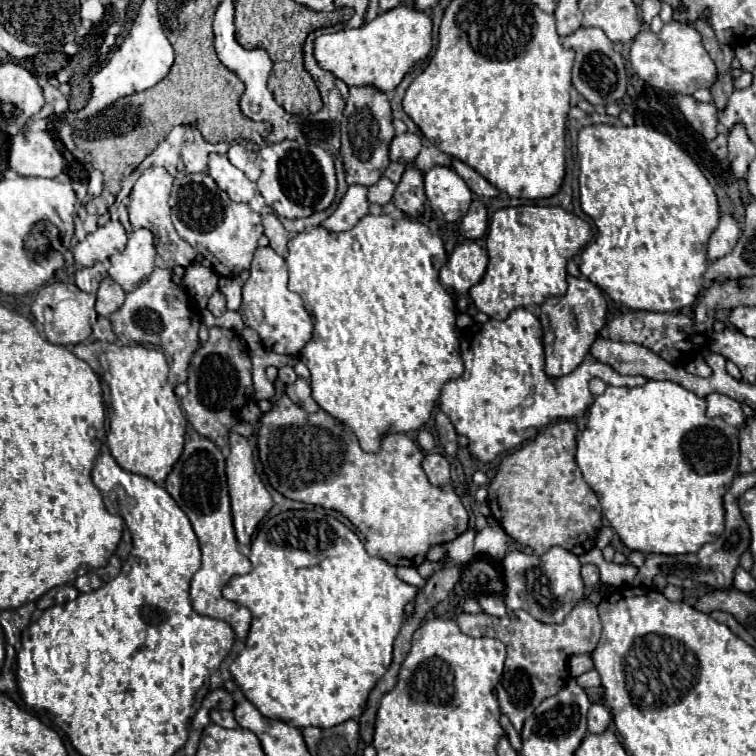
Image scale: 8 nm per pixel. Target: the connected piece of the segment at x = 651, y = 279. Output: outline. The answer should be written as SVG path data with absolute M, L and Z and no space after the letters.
M588 125L580 131L578 135L578 161L580 165L579 174L579 193L580 203L582 203L582 211L588 213L596 227L598 227L598 235L584 247L582 251L582 265L580 265L580 273L592 281L600 291L604 291L606 295L610 295L616 303L626 305L628 309L646 309L646 311L680 311L682 307L688 307L696 301L702 285L704 285L704 269L706 265L706 245L708 239L712 235L712 231L718 225L720 219L720 209L718 209L718 201L716 201L716 193L712 189L712 185L708 183L708 179L704 177L704 173L698 169L698 165L690 159L690 155L678 147L672 139L668 139L666 135L658 133L656 129L652 129L651 125L633 125L624 127L624 125Z

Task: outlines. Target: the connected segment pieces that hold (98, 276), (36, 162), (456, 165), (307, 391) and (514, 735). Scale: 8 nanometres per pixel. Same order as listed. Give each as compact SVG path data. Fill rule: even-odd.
M96 263L92 267L76 271L76 285L78 285L78 289L82 289L86 293L96 293L96 289L104 277L108 277L104 265Z
M26 129L12 139L10 167L26 177L58 177L64 171L65 159L56 149L48 131Z
M452 159L452 165L450 165L464 181L466 181L466 185L472 189L472 193L474 195L478 195L478 197L482 197L482 199L492 199L492 197L496 197L498 195L498 189L494 187L494 185L490 185L484 177L480 177L472 167L468 167L466 163L462 163L462 161L458 161L458 159Z
M298 379L296 383L286 387L286 395L300 405L306 413L316 413L320 409L320 405L312 399L312 389L310 389L310 381L308 379Z
M501 715L500 724L503 727L503 729L505 730L507 737L508 737L511 745L513 746L513 748L516 751L520 751L520 749L522 747L522 740L521 740L520 733L518 733L514 729L514 727L510 723L509 719L505 715Z

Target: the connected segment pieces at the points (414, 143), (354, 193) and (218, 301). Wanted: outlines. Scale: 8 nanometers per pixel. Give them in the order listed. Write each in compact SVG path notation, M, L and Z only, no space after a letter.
M402 133L396 135L390 143L390 161L404 161L412 163L416 155L420 153L420 137L414 133Z
M350 185L346 195L342 197L338 209L322 223L328 231L348 231L352 229L364 215L368 215L368 199L364 185Z
M216 291L216 293L210 297L210 301L208 301L208 311L210 311L214 317L220 317L220 315L226 311L226 297L224 297L220 291Z

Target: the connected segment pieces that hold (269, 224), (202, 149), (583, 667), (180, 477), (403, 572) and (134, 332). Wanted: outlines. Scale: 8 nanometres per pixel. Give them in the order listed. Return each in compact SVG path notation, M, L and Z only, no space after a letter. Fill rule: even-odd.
M274 213L262 215L262 225L264 225L264 235L270 239L270 247L278 253L278 255L286 255L286 243L288 243L288 231L284 229L284 225L278 221L278 217Z
M178 125L178 127L174 127L174 129L168 133L168 137L154 149L154 153L150 153L150 155L138 165L138 169L136 169L130 177L126 177L126 179L122 181L122 193L120 193L120 197L126 197L126 195L130 193L132 185L136 183L136 179L138 179L138 177L142 175L142 171L148 169L150 165L166 167L175 178L182 177L185 173L202 173L202 171L206 171L208 153L212 153L212 151L216 151L216 153L226 153L228 147L230 147L228 143L216 143L216 145L212 145L212 143L204 141L204 137L200 135L200 131L198 131L196 127L192 127L192 125Z
M572 655L570 657L570 675L580 677L582 673L594 669L594 661L590 655Z
M196 437L186 441L184 451L170 475L166 477L166 491L180 505L180 509L192 521L192 527L198 535L202 549L202 567L194 573L190 585L190 599L196 613L226 621L238 639L244 639L250 629L252 615L246 607L240 607L222 597L222 587L236 573L250 573L252 563L238 551L238 541L234 535L232 513L230 513L230 497L226 485L226 459L222 451L206 437Z
M398 567L398 577L400 577L404 583L414 585L414 587L418 587L418 589L422 589L424 583L426 583L414 567Z
M156 267L146 281L142 281L134 291L126 293L124 305L110 315L112 329L118 335L128 337L134 343L140 345L154 345L156 349L164 351L168 359L168 381L172 385L186 381L186 369L192 359L192 355L200 349L198 339L198 327L200 327L200 315L192 309L192 301L180 285L172 281L172 271L166 267Z

